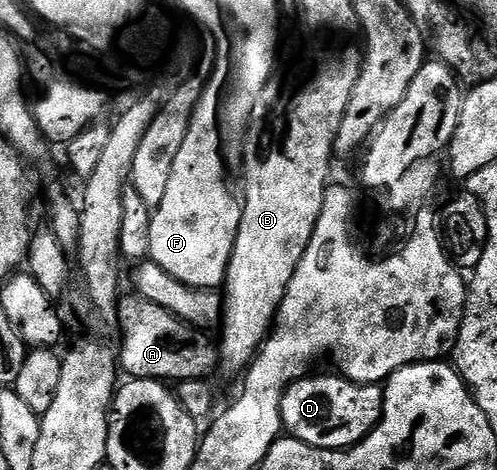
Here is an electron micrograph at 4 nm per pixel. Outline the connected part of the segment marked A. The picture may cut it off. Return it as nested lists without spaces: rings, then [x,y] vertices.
[[[137,294],[123,295],[118,302],[117,327],[122,327],[120,368],[127,377],[135,380],[206,380],[220,364],[220,348],[209,340],[203,329],[195,328],[176,314],[156,306]]]

